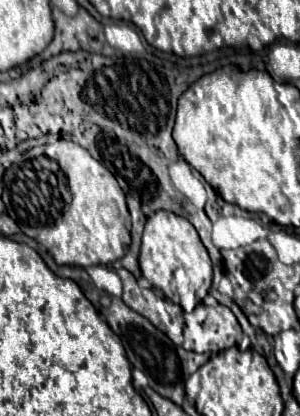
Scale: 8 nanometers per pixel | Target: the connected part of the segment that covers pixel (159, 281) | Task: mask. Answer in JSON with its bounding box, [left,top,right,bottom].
[139,210,211,312]

